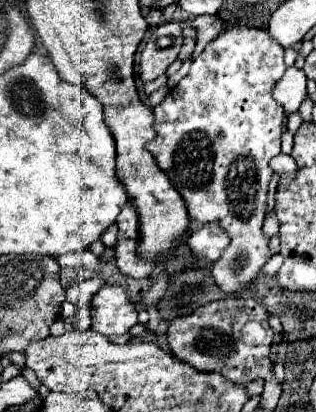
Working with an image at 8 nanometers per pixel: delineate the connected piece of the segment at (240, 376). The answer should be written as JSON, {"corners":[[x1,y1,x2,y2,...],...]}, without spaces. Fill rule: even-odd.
{"corners":[[225,298,213,300,205,306,199,306,187,316,177,316,167,330,167,344,177,358,191,362,197,370,215,370,229,378,231,382,247,384,255,378,265,378,271,372,269,344,247,346,241,340,241,328,245,322,265,316,267,310,251,298]]}

